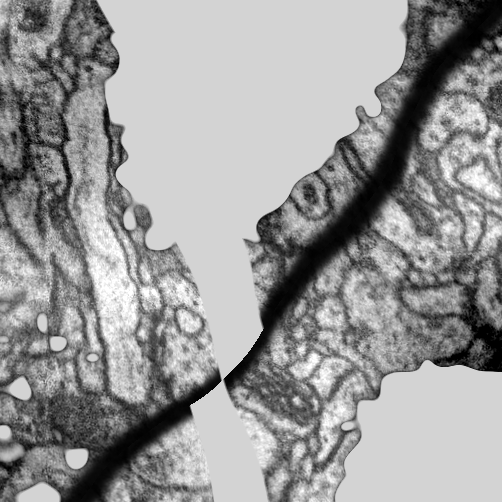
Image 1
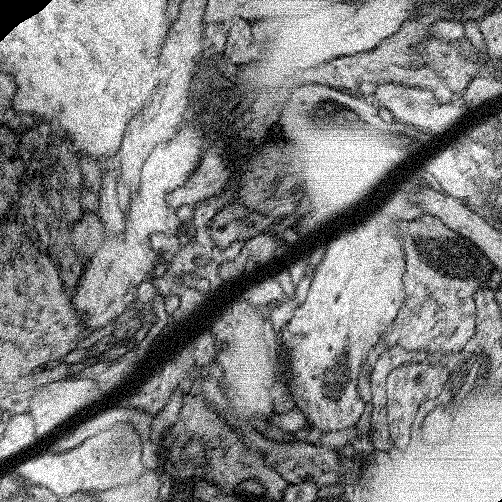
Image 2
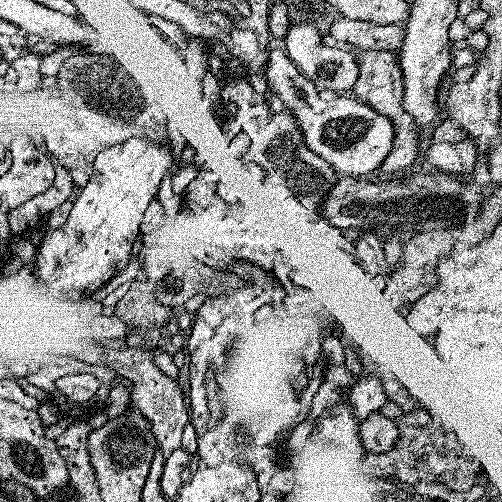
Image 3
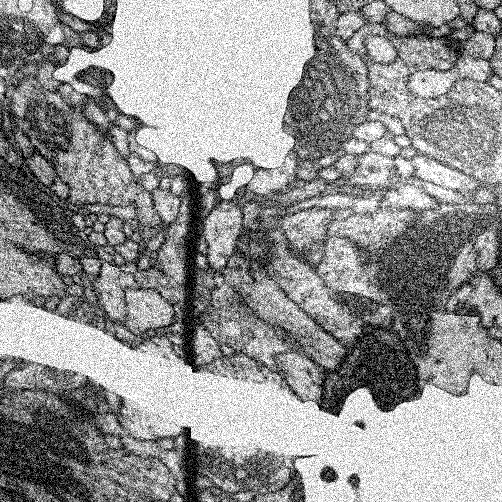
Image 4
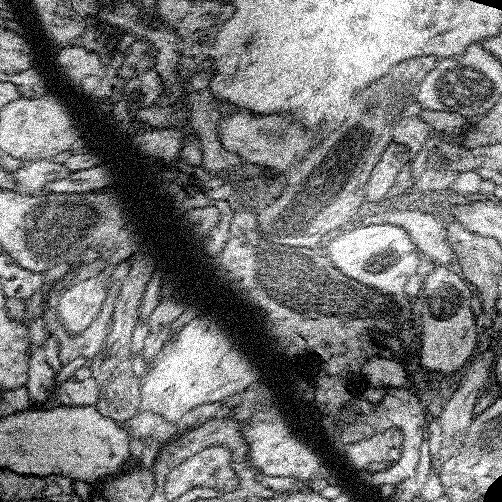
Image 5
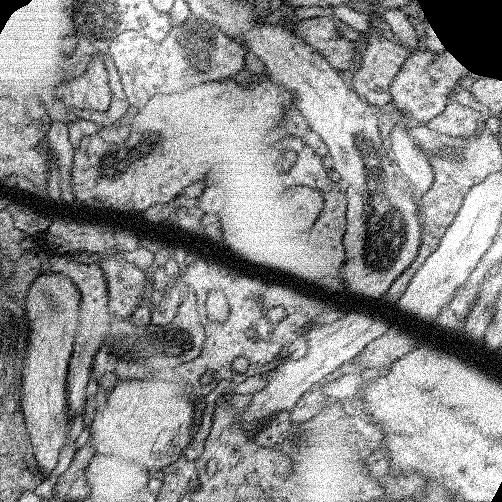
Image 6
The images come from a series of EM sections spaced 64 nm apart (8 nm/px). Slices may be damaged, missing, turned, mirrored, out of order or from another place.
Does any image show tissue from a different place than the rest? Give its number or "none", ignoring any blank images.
4

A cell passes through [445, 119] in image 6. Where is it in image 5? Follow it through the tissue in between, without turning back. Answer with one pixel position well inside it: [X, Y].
[480, 254]

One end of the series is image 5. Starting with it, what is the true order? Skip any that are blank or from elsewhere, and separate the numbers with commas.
5, 3, 2, 6, 1

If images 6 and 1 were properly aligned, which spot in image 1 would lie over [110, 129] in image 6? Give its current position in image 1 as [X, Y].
[443, 194]

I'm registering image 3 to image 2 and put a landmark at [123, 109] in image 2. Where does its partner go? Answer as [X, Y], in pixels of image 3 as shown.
[446, 287]

